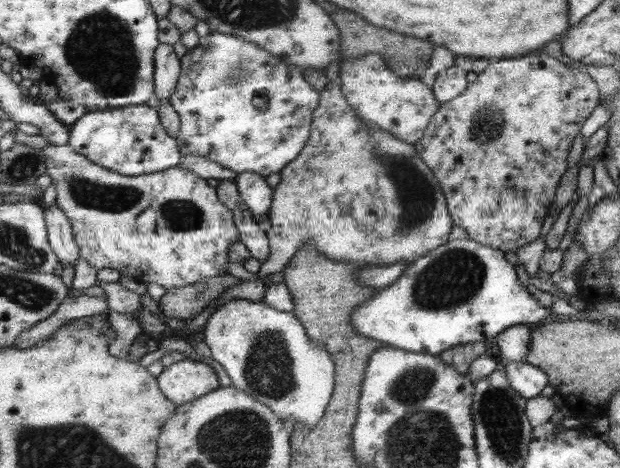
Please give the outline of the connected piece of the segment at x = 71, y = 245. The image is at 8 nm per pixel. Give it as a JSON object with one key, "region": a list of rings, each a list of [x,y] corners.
{"region":[[[56,202],[46,207],[50,241],[55,252],[61,257],[62,265],[73,263],[76,266],[81,258],[81,245],[77,243],[76,228],[67,212]]]}

